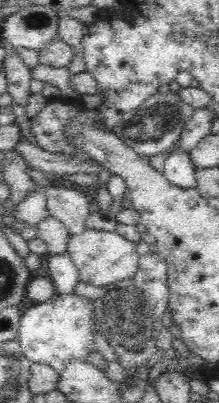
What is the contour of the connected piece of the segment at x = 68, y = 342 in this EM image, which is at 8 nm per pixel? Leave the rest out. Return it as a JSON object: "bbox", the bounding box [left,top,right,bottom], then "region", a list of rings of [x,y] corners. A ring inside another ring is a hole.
{"bbox":[16,292,98,376],"region":[[[74,292],[56,294],[51,300],[36,303],[22,313],[16,340],[30,361],[49,365],[60,376],[72,359],[88,360],[88,355],[96,349],[94,333],[98,329],[94,304],[90,298],[78,296]]]}

